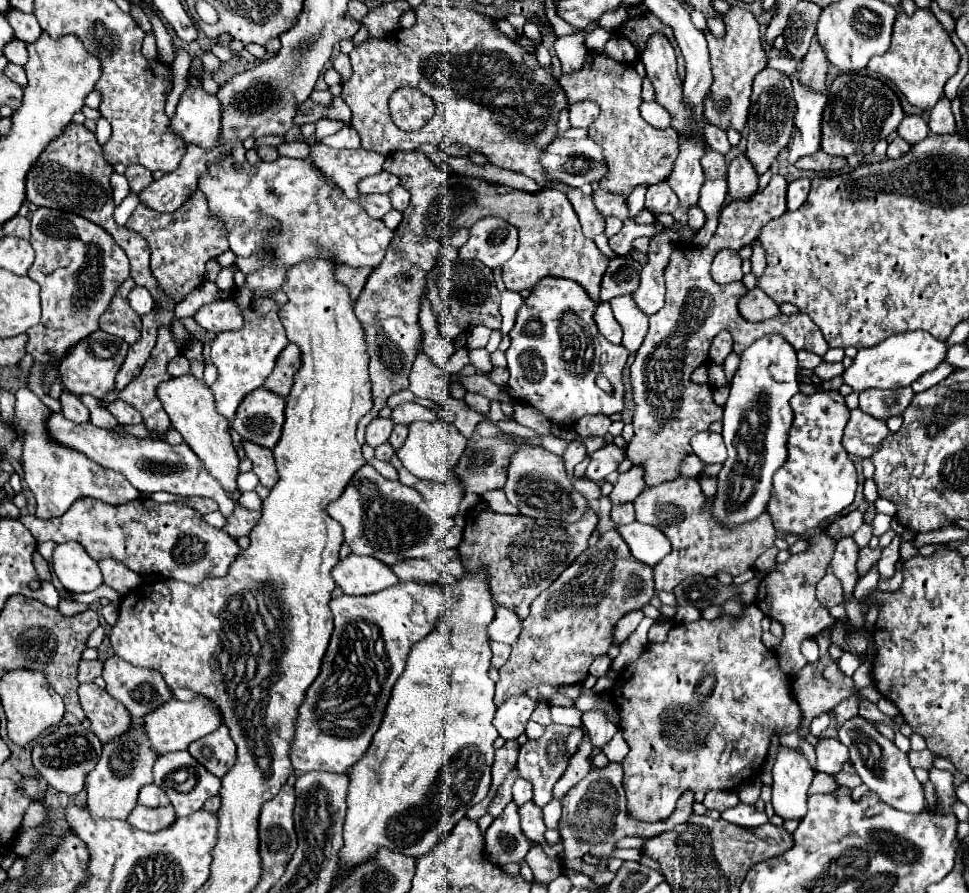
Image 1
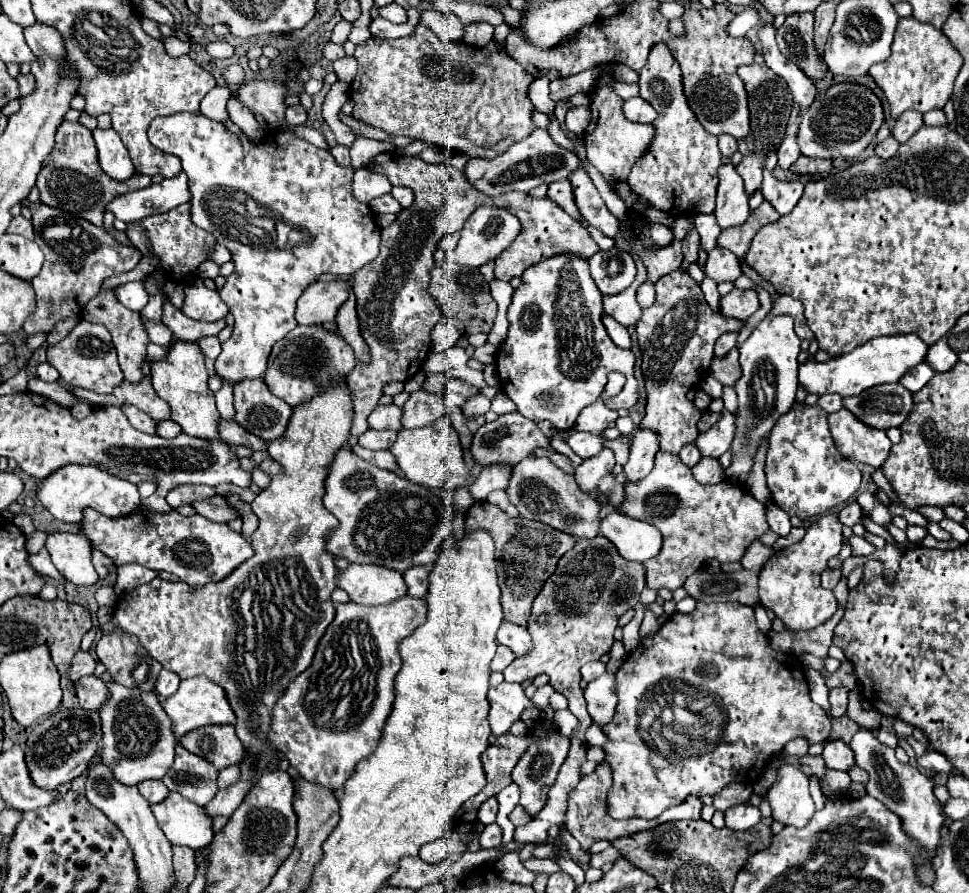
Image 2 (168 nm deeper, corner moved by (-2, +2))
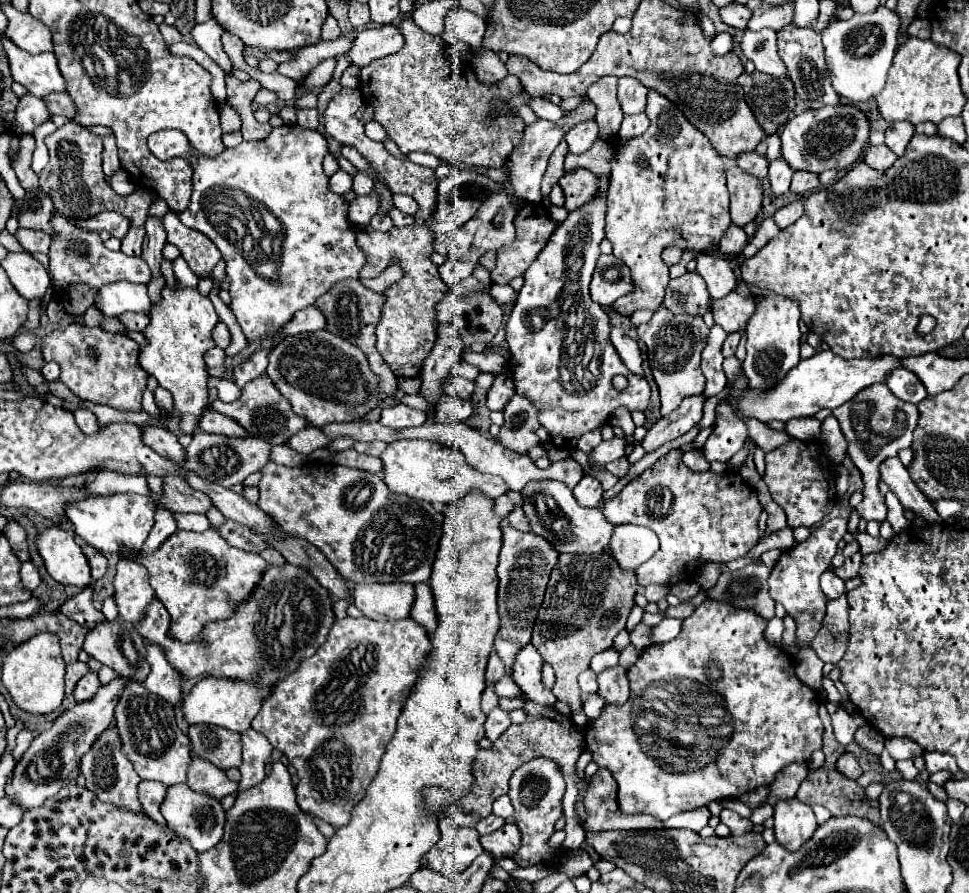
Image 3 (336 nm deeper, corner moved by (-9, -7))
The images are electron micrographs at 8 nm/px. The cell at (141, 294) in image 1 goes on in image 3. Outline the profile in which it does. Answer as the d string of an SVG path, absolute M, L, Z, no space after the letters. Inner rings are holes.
M116 281L96 291L94 305L106 315L120 315L126 311L146 313L152 301L148 297L146 285L130 283L130 281Z

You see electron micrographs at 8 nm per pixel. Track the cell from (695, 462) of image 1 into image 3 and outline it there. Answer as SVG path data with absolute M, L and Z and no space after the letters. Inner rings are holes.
M696 449L696 451L686 451L682 459L684 459L684 465L686 465L688 469L692 469L692 471L706 471L706 469L710 469L710 463L706 461L706 457L702 455L700 449Z

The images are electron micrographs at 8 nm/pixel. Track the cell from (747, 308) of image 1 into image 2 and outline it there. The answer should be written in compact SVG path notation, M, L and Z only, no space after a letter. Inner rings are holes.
M733 290L727 296L721 296L721 312L737 318L747 320L751 314L755 314L761 308L759 296L755 290Z

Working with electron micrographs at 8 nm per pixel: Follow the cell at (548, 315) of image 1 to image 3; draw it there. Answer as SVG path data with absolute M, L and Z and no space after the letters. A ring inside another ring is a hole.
M598 175L596 195L582 207L568 211L568 217L558 223L550 235L546 247L534 259L534 263L524 273L524 287L518 293L518 303L514 305L510 319L506 323L506 341L510 347L510 367L514 373L516 391L524 397L534 399L534 405L540 407L540 425L548 431L552 445L560 449L574 451L578 439L604 425L610 413L616 407L628 407L630 411L644 411L650 403L650 385L644 377L638 377L622 365L616 349L610 343L610 325L606 311L590 299L588 285L594 273L594 261L600 255L600 241L606 237L606 191L608 179ZM624 375L628 387L624 391L614 389L612 377Z

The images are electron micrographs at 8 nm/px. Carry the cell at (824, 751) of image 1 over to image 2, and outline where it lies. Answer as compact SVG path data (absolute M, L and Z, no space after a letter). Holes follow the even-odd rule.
M827 740L821 756L825 760L825 766L833 770L849 770L855 764L853 752L843 740Z

